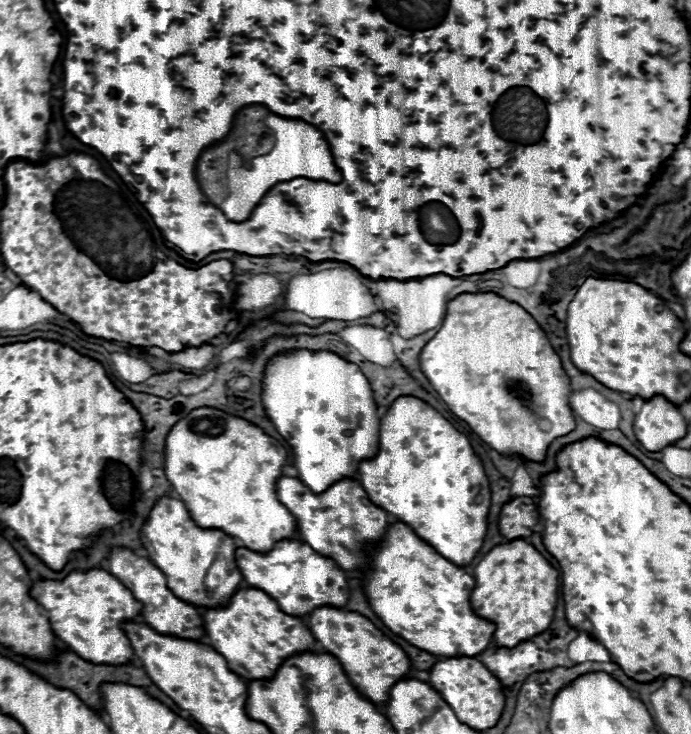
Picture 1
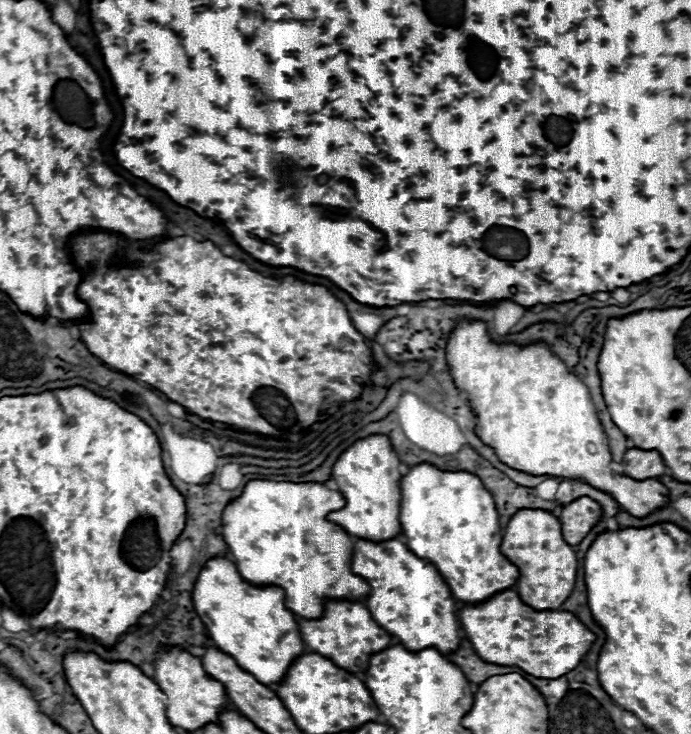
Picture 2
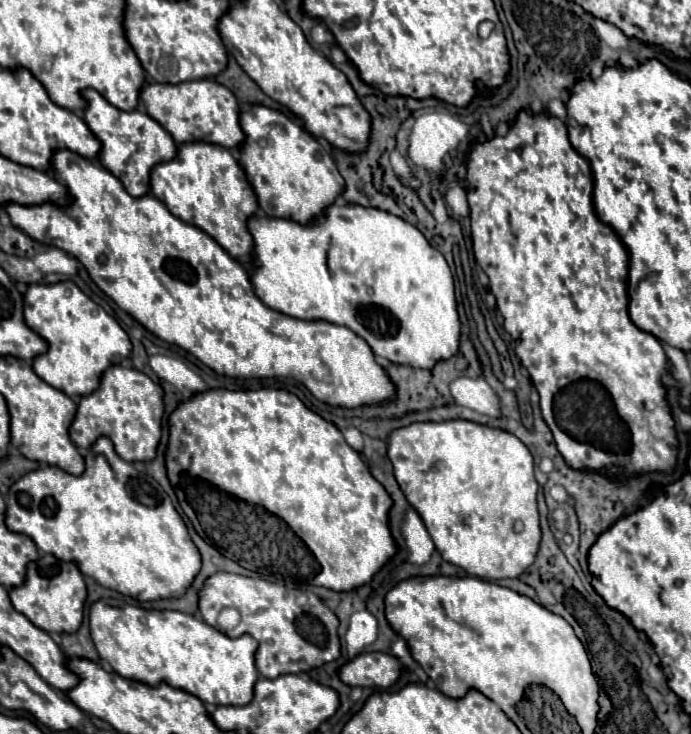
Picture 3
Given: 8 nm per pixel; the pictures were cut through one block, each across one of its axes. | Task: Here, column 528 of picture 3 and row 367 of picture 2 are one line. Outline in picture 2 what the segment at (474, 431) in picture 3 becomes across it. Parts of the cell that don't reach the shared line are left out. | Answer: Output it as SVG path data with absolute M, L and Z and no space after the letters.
M462 322L448 340L448 364L456 386L466 394L478 412L476 432L480 440L496 450L496 456L514 470L532 476L558 476L564 480L586 480L588 484L612 494L616 502L632 516L644 518L658 508L670 504L670 490L658 480L632 480L610 470L610 450L606 434L598 422L594 402L588 388L568 372L568 368L552 356L546 344L530 344L518 348L514 344L496 344L488 338L484 322Z

